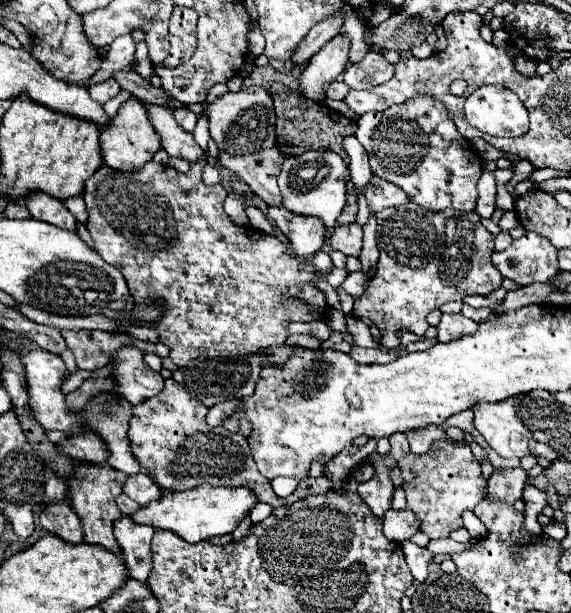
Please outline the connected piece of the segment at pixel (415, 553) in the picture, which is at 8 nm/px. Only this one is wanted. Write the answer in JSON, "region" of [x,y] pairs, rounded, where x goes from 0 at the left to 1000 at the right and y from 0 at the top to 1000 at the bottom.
{"region":[[[708,883],[708,886],[704,886],[704,896],[708,896],[711,918],[715,918],[715,925],[718,925],[725,945],[743,948],[743,945],[750,941],[750,922],[753,922],[753,912],[757,912],[760,905],[757,905],[750,896],[725,889],[722,883]]]}

